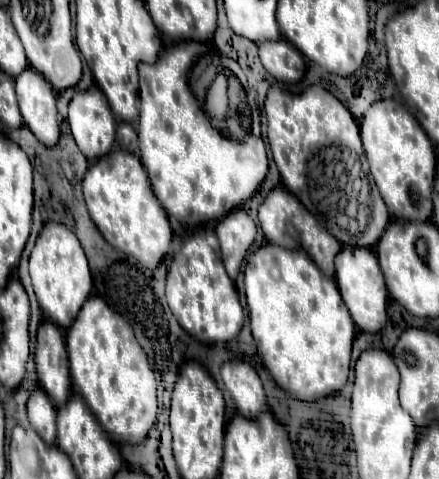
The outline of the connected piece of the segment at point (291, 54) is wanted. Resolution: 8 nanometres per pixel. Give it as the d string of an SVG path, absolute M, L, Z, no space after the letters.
M285 38L277 42L261 42L259 58L265 70L277 80L285 84L295 84L305 74L305 60Z

